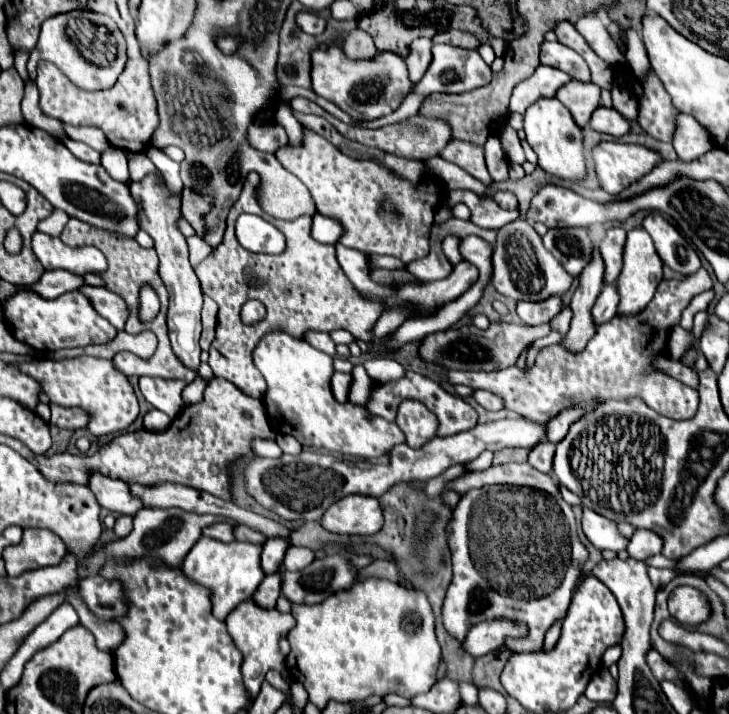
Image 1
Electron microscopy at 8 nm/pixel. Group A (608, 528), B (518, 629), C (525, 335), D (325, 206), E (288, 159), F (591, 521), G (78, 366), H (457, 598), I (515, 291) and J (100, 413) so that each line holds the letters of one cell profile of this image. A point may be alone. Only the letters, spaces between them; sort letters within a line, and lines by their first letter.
A F
B
C
D E
G J
H
I

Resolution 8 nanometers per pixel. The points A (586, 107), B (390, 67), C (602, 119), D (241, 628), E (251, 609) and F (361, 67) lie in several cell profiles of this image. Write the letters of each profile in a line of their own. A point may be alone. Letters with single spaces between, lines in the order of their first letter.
A
B F
C
D E

